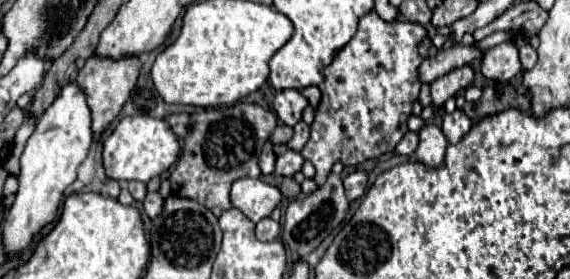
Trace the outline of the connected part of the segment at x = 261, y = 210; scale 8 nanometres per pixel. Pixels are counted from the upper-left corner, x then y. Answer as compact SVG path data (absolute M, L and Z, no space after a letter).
M238 178L230 190L230 202L254 224L268 218L280 204L282 194L276 186L264 184L258 178Z

